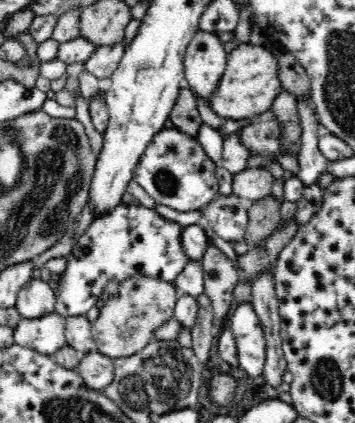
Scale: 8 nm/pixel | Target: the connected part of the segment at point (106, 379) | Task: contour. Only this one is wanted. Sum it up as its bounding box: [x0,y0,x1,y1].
[78,351,114,390]

